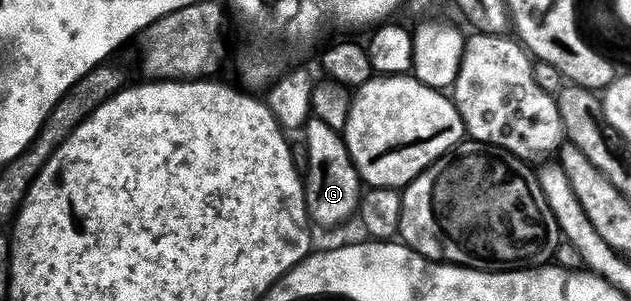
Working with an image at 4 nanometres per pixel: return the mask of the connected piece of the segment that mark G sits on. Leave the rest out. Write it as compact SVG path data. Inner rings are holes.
M312 118L305 128L305 142L309 149L309 171L305 176L307 213L312 224L316 228L339 227L350 219L354 220L365 184L359 178L359 170L349 153L346 138L340 132L329 129L325 121Z

